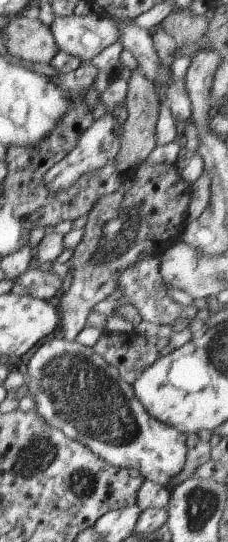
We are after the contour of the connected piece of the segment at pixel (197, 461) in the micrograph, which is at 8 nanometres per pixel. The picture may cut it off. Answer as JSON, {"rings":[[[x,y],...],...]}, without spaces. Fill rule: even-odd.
{"rings":[[[201,430],[197,433],[186,434],[186,463],[181,468],[179,475],[173,477],[169,491],[176,485],[179,485],[184,479],[191,477],[199,465],[209,458],[208,443],[212,432],[210,430]]]}

